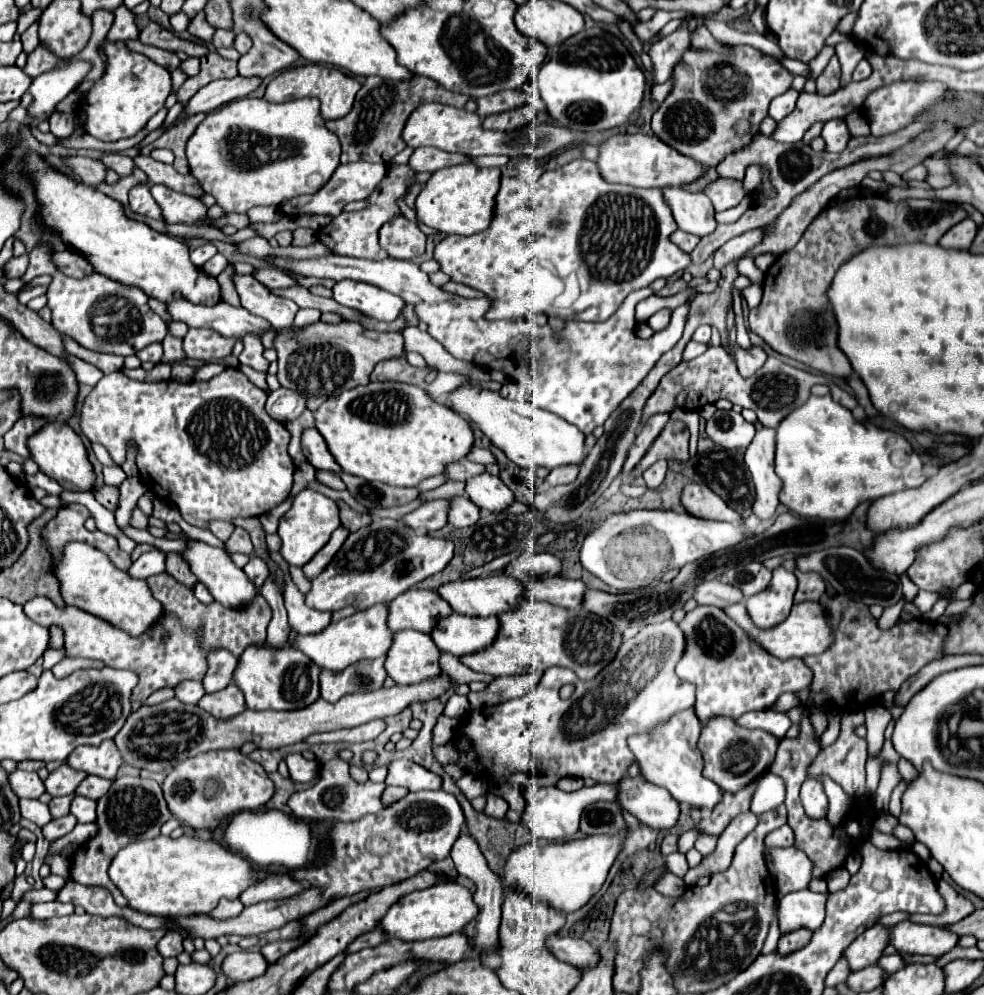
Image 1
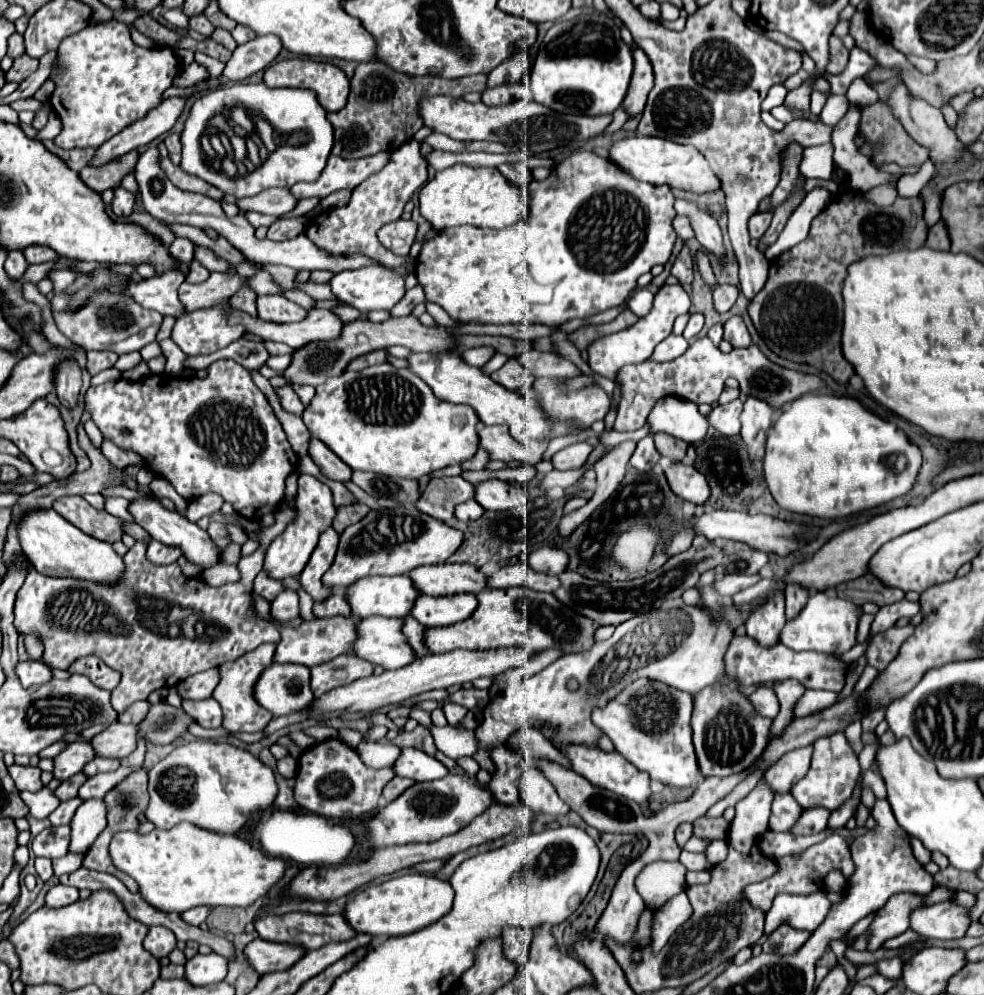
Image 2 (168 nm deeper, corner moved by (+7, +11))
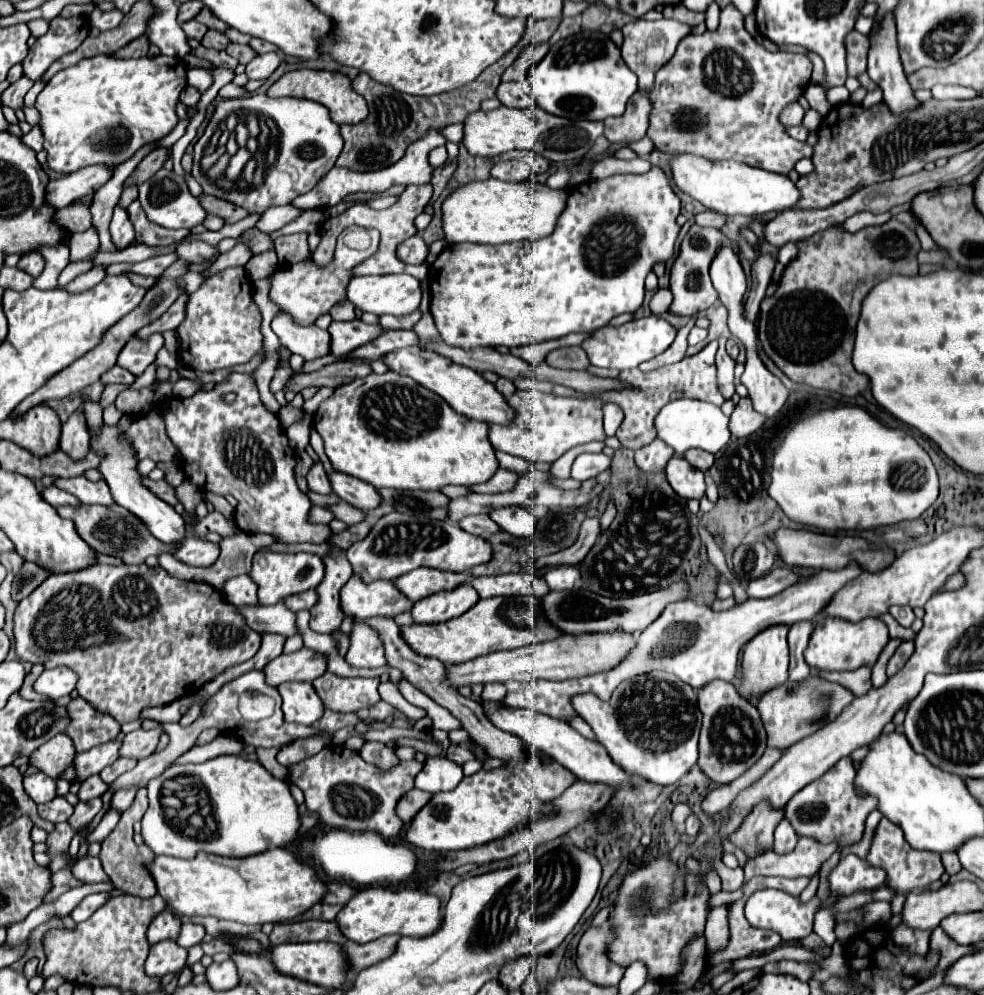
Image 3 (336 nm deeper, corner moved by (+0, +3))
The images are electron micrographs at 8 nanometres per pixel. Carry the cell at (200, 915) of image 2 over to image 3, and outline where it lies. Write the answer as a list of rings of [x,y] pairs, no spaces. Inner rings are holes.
[[[186,922],[182,924],[182,932],[180,932],[180,938],[176,940],[182,948],[190,948],[194,944],[200,944],[202,938],[204,938],[206,930],[202,924],[194,924],[194,922]]]

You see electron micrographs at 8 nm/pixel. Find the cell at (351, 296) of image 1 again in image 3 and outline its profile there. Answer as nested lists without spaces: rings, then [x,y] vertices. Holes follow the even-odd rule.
[[[408,274],[356,276],[348,282],[346,296],[362,312],[374,312],[378,316],[410,314],[418,310],[422,298],[418,280]]]

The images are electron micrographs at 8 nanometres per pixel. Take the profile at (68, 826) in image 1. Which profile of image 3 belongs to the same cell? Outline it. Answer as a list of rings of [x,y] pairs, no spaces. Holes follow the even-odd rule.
[[[94,798],[90,802],[78,802],[74,806],[74,814],[70,816],[68,824],[78,832],[78,830],[86,828],[100,810],[102,810],[102,798]]]

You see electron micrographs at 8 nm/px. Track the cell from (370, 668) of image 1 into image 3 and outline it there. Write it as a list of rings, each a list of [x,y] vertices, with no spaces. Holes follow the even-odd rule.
[[[326,672],[324,676],[320,676],[312,682],[312,686],[316,688],[324,706],[334,712],[356,712],[358,708],[368,708],[368,706],[376,704],[380,700],[378,684],[380,684],[380,678],[342,678],[332,672]]]

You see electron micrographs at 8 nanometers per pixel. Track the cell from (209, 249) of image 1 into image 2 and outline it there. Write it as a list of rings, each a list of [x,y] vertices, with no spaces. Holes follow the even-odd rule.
[[[175,238],[175,240],[169,244],[167,252],[169,252],[171,258],[175,258],[175,260],[179,260],[179,262],[191,262],[191,260],[193,260],[193,248],[195,248],[195,244],[193,244],[191,240]]]

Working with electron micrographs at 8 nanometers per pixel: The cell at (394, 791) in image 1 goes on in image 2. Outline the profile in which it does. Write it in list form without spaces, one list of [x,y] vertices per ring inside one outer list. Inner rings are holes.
[[[395,776],[385,788],[383,788],[383,804],[389,804],[393,802],[395,798],[401,796],[401,792],[405,792],[407,788],[411,788],[415,780],[409,780],[409,778],[401,778],[401,776]]]

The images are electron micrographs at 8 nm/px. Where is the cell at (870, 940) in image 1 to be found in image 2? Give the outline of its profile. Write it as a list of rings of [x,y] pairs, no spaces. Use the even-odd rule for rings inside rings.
[[[909,892],[891,896],[889,902],[881,910],[877,910],[877,916],[869,928],[871,940],[867,944],[867,950],[875,952],[881,948],[881,944],[887,938],[903,934],[909,928],[911,912],[921,906],[923,906],[923,896],[909,894]]]

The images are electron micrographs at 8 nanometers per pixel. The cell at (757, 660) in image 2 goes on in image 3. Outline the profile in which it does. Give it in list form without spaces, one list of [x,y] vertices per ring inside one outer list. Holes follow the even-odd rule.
[[[866,666],[856,668],[856,670],[844,670],[844,672],[826,672],[826,670],[814,670],[814,672],[822,680],[832,680],[832,682],[852,690],[854,696],[862,696],[864,692],[868,692],[872,688],[870,668],[866,668]]]

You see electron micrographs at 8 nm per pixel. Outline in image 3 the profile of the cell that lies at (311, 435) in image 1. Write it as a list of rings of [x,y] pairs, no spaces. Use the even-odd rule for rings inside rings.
[[[332,470],[328,474],[332,490],[350,506],[360,508],[360,510],[370,510],[380,504],[380,496],[376,488],[370,484],[364,484],[364,480],[356,480],[354,476],[344,476],[344,472]]]

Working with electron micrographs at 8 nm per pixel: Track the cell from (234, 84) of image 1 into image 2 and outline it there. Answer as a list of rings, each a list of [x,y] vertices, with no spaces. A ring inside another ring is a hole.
[[[167,98],[163,100],[163,104],[159,104],[149,118],[145,116],[145,120],[139,120],[135,124],[131,124],[129,128],[121,130],[117,136],[109,138],[107,142],[103,142],[97,150],[95,156],[89,160],[89,166],[101,168],[105,164],[109,164],[115,158],[121,158],[123,154],[149,144],[151,140],[159,138],[161,134],[169,132],[173,128],[173,124],[177,122],[179,114],[183,112],[185,106],[185,98]]]

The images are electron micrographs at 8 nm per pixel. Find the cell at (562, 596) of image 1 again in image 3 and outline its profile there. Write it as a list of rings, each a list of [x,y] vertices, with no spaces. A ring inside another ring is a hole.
[[[500,574],[500,576],[482,576],[472,578],[470,582],[480,598],[492,598],[492,596],[530,596],[534,592],[536,598],[544,598],[550,588],[546,586],[546,580],[538,574]]]

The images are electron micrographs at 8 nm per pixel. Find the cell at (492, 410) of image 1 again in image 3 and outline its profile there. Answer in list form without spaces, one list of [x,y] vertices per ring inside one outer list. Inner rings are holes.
[[[416,346],[402,348],[402,350],[394,350],[386,356],[386,366],[390,370],[398,372],[398,374],[406,374],[406,376],[414,378],[418,384],[426,386],[428,390],[432,390],[434,394],[444,398],[452,410],[456,410],[458,414],[470,416],[470,420],[482,420],[482,422],[488,422],[488,424],[508,426],[516,418],[516,412],[506,402],[506,398],[496,390],[494,384],[484,380],[476,370],[454,364],[452,360],[448,360],[440,354],[424,352]]]

